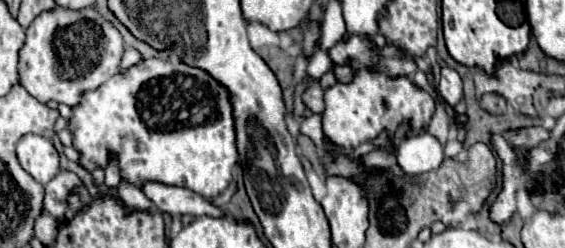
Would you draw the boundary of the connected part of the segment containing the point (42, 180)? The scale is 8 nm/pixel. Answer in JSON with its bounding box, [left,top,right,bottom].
[17,136,59,184]

